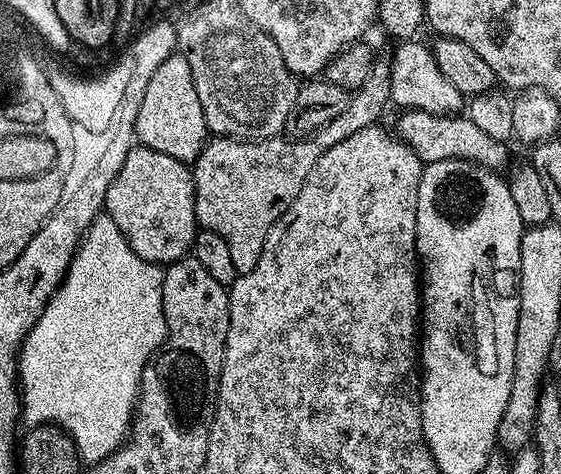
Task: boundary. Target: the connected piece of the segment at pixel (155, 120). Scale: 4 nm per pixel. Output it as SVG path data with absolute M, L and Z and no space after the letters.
M170 54L168 60L152 72L152 80L148 80L148 88L144 88L144 100L140 100L140 112L136 112L134 136L141 145L187 164L193 164L206 146L204 108L200 108L196 84L192 84L192 68L188 68L188 60L184 60L182 54Z

